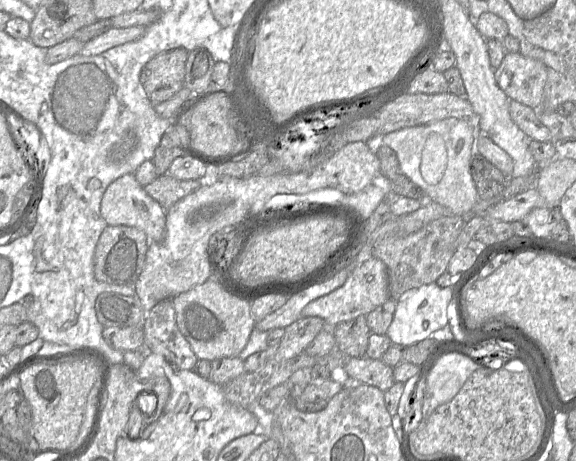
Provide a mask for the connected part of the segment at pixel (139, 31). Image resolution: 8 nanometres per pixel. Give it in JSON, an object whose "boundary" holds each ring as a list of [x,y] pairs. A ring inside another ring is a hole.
{"boundary":[[[146,26],[111,28],[103,34],[85,42],[79,54],[92,56],[103,53],[115,46],[138,40],[144,35],[145,30]]]}

